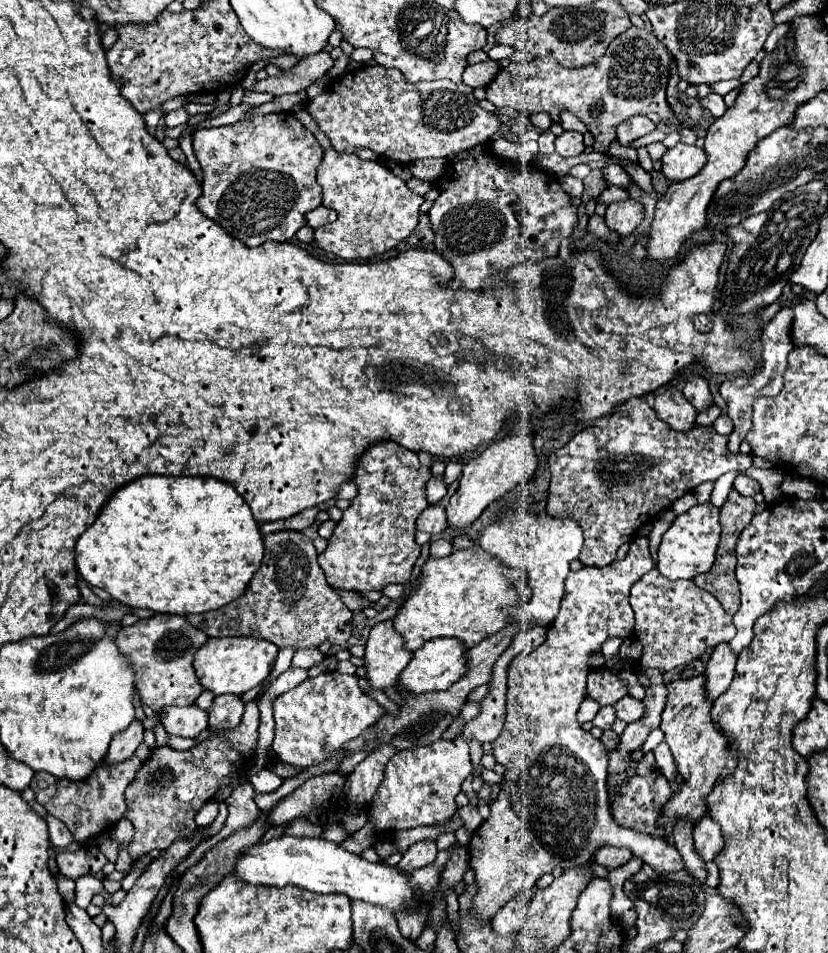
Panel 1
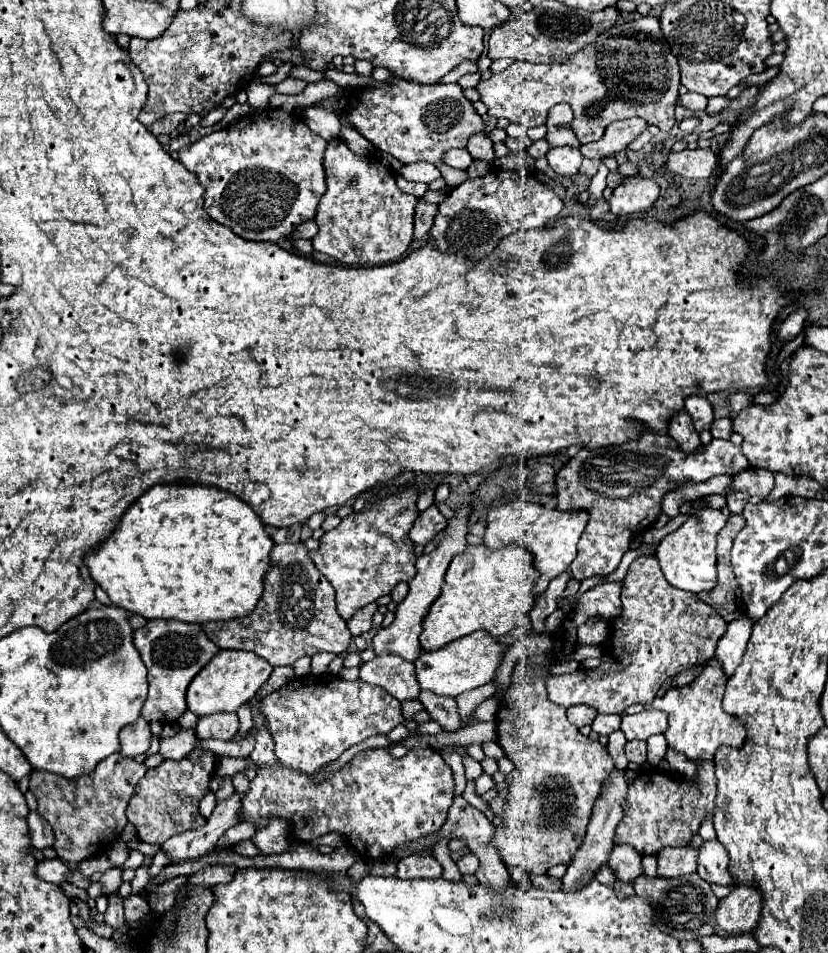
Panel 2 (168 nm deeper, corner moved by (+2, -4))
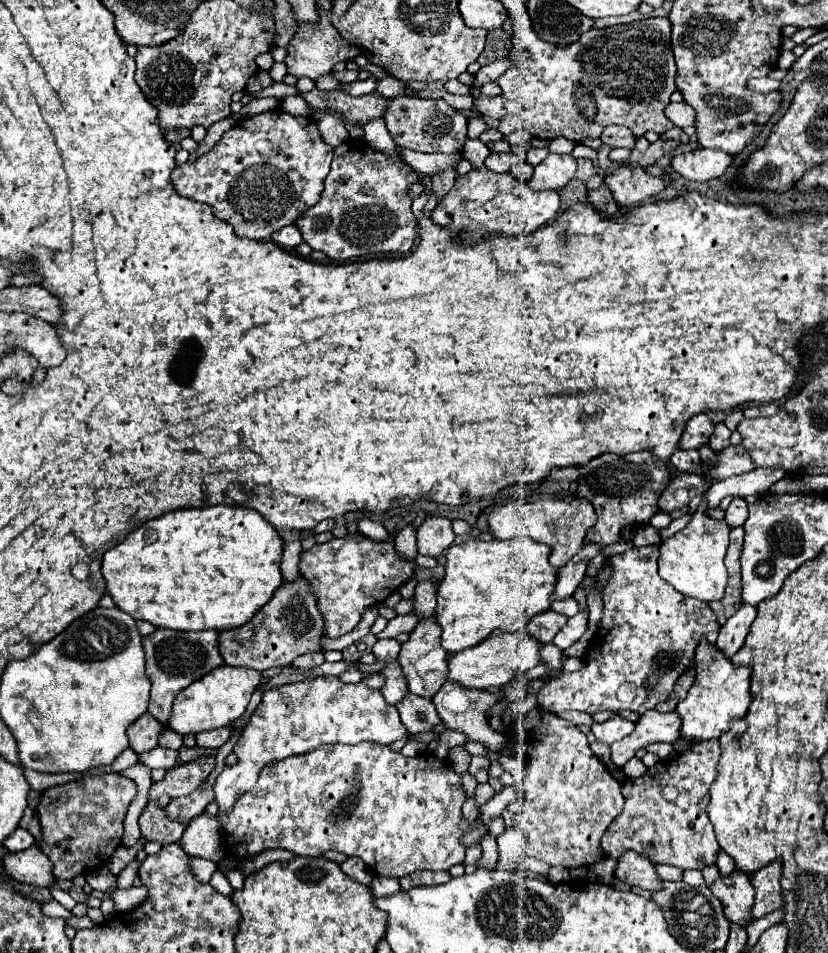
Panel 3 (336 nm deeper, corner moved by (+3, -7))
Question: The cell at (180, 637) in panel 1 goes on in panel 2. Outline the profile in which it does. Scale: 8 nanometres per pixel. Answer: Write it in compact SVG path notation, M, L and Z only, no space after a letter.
M161 619L147 621L143 629L135 631L135 647L141 653L141 659L149 671L149 697L143 705L141 717L159 723L177 721L187 711L185 691L189 683L211 661L211 657L219 653L219 647L205 635L201 625Z

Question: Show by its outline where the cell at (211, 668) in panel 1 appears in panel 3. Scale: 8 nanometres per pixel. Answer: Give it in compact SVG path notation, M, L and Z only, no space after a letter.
M222 664L220 668L208 672L200 680L192 682L188 688L184 688L184 692L180 692L180 696L176 696L168 726L182 736L190 734L190 732L198 734L204 730L230 726L244 714L244 710L250 702L250 696L260 686L260 682L262 682L262 674L258 670Z

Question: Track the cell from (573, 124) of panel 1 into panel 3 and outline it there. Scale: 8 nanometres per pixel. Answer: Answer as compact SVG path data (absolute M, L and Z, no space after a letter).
M608 126L604 128L600 140L614 148L634 148L634 134L624 126Z

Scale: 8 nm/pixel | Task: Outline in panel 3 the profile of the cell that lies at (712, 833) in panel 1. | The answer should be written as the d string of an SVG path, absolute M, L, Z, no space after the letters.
M734 870L728 876L718 876L708 888L724 904L726 918L746 928L754 904L754 886L750 884L748 874Z

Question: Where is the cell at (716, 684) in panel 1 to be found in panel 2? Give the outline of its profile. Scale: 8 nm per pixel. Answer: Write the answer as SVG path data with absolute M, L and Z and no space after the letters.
M743 615L737 621L727 623L727 631L717 643L717 659L723 663L727 677L731 677L737 665L741 663L741 657L745 653L745 647L751 635L751 627L753 627L753 621L749 621L749 617Z

